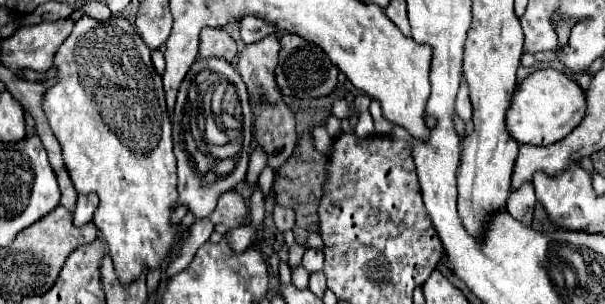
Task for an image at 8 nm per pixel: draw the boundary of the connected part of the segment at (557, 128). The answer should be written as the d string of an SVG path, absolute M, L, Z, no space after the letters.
M543 69L531 73L515 91L513 103L507 115L507 127L517 143L529 145L551 145L569 131L573 131L585 117L587 99L579 83L557 69Z

